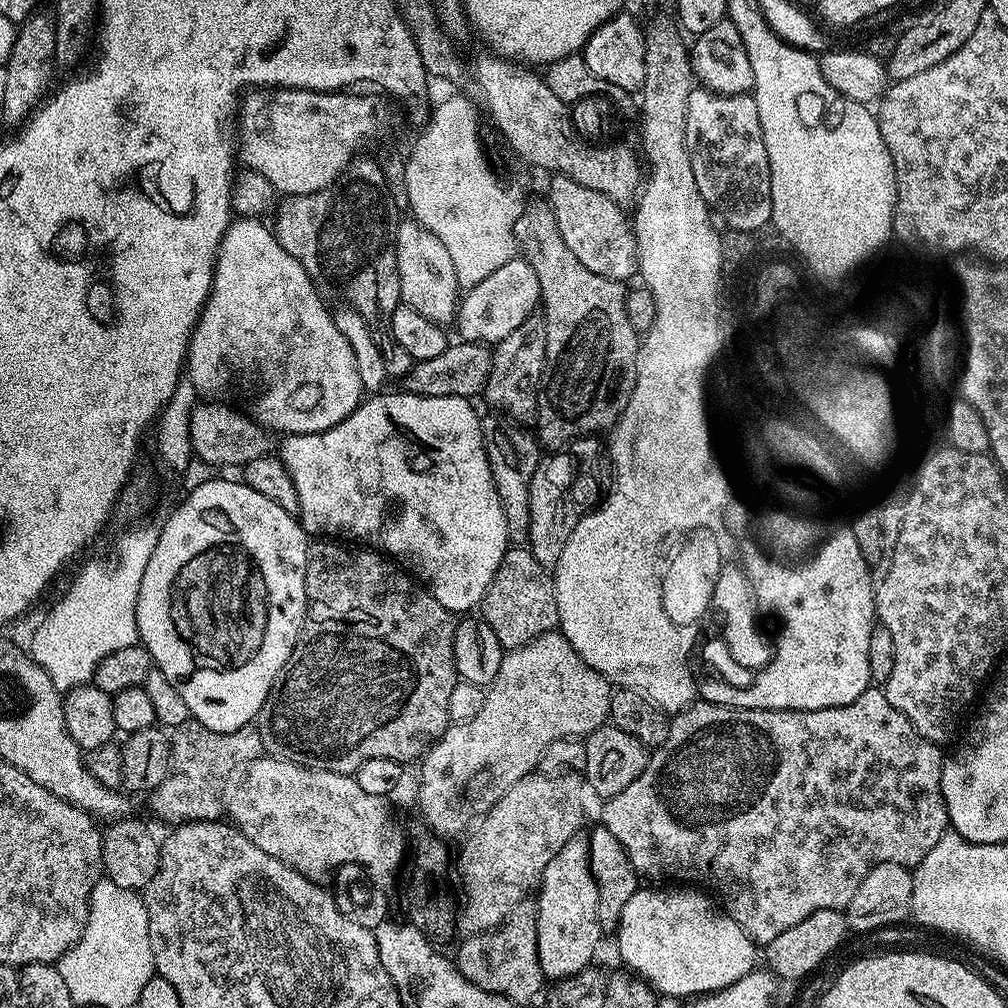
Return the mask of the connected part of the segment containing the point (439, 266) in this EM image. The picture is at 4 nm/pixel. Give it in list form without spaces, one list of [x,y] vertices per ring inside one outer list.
[[[415,219],[396,225],[396,261],[400,283],[400,303],[405,308],[418,310],[422,318],[439,325],[451,325],[456,318],[456,309],[462,299],[462,289],[454,274],[454,262],[442,242],[430,230],[426,230]]]

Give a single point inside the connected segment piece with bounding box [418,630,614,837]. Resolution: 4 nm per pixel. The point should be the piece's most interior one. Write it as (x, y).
(543, 692)

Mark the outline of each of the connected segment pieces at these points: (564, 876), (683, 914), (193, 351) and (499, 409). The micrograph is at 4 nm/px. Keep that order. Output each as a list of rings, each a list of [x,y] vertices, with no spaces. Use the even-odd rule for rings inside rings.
[[[583,835],[573,836],[572,840],[566,842],[566,846],[562,846],[562,850],[550,860],[550,866],[546,866],[544,878],[540,882],[539,896],[540,901],[534,904],[534,911],[538,930],[538,962],[542,966],[544,979],[548,982],[563,982],[573,976],[579,976],[593,963],[592,955],[602,939],[598,922],[598,886],[590,866],[588,842]]]
[[[641,887],[630,898],[630,902],[626,902],[620,924],[614,933],[616,948],[624,963],[621,965],[645,980],[661,997],[699,998],[738,982],[757,967],[758,945],[748,937],[746,930],[742,930],[742,926],[738,926],[738,922],[734,922],[734,918],[730,918],[723,907],[717,906],[711,895],[700,890],[688,891],[692,892],[655,892],[652,888]]]
[[[236,218],[228,225],[226,234],[220,239],[220,248],[216,251],[216,262],[212,270],[212,288],[208,292],[208,300],[200,311],[196,329],[188,343],[188,358],[186,361],[186,378],[196,387],[197,393],[208,402],[236,402],[232,400],[245,400],[247,415],[251,416],[261,428],[271,430],[273,433],[310,434],[311,432],[325,432],[342,422],[362,402],[365,395],[362,378],[358,378],[358,365],[354,363],[354,350],[350,350],[350,342],[342,338],[342,330],[334,322],[330,308],[324,305],[320,297],[317,281],[311,280],[308,271],[298,263],[290,254],[286,254],[276,240],[275,231],[266,228],[256,218]]]
[[[533,314],[513,330],[502,342],[492,348],[490,378],[486,382],[482,396],[493,404],[497,413],[508,416],[516,423],[531,425],[536,418],[536,399],[540,396],[540,378],[544,375],[546,358],[546,326],[544,317]]]

